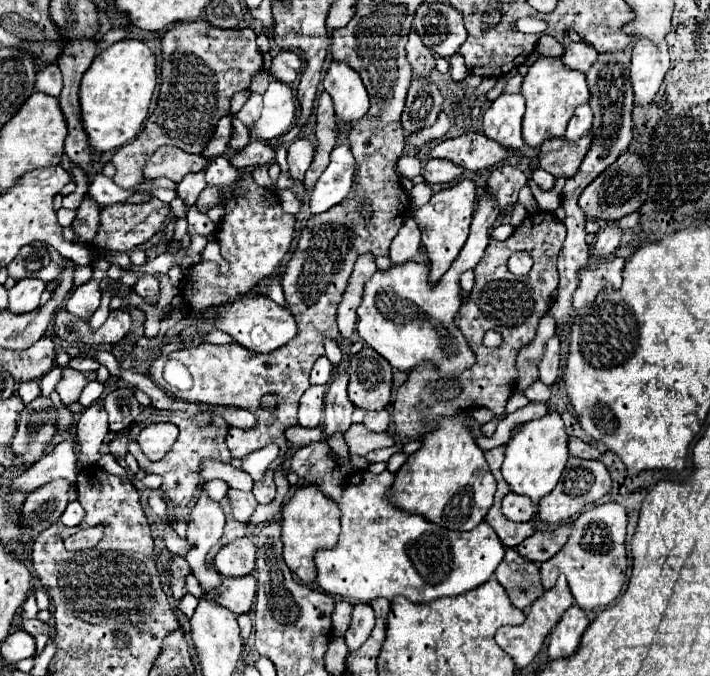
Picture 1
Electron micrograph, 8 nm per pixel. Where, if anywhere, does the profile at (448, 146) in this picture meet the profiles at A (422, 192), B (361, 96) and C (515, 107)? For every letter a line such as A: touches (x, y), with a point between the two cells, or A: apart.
A: apart
B: apart
C: touches (497, 142)

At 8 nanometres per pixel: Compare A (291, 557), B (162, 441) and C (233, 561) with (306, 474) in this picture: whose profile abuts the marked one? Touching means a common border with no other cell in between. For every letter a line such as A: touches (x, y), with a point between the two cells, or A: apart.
A: touches (321, 492)
B: apart
C: apart

